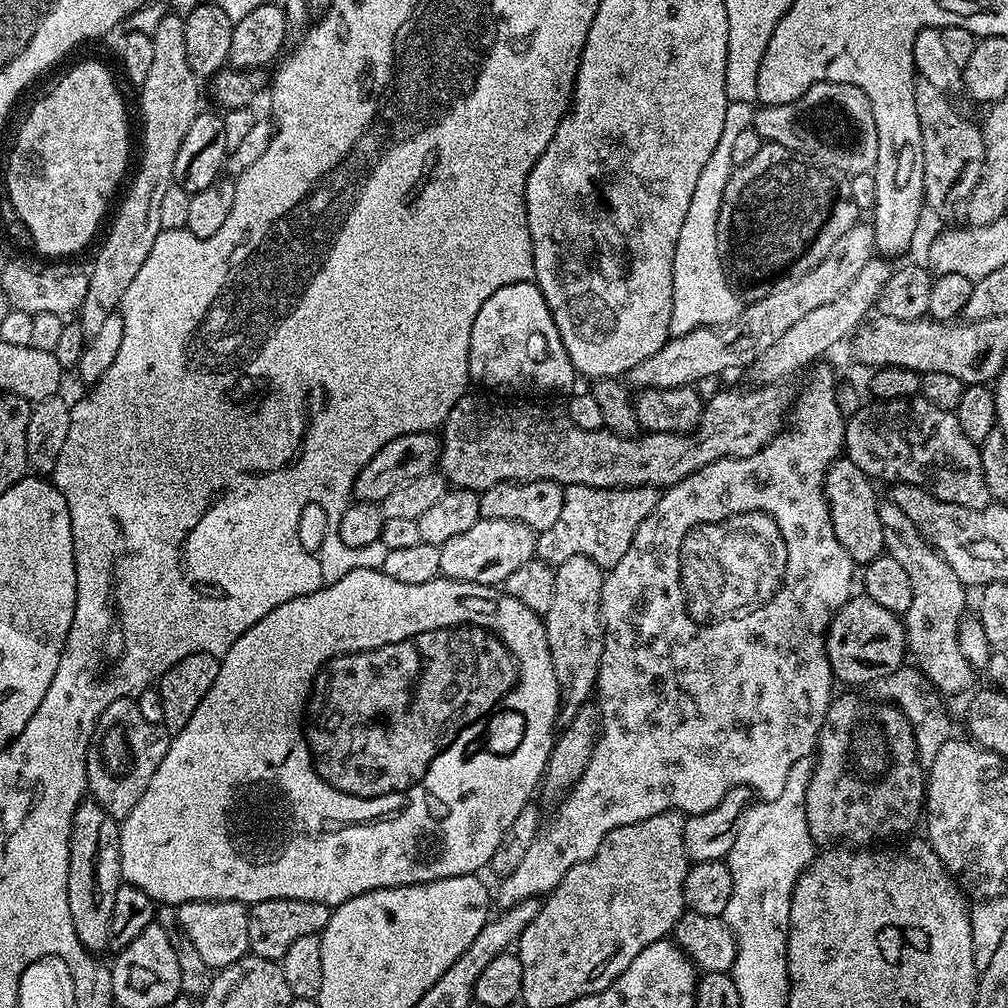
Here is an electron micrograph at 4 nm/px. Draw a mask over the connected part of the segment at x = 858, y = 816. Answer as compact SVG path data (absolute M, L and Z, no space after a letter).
M837 695L835 699L833 699L832 705L828 708L828 713L826 714L826 718L824 719L824 725L822 726L822 730L820 731L820 739L818 741L818 747L814 752L814 763L812 765L812 777L810 778L810 782L808 783L808 789L806 790L806 794L804 795L804 809L806 810L806 822L808 823L808 829L810 830L810 834L812 835L813 841L817 845L820 846L832 846L837 842L848 842L844 840L876 840L879 836L892 836L895 832L904 832L908 827L911 826L912 823L915 822L916 819L921 819L922 809L926 804L926 776L922 771L922 765L920 763L920 758L916 754L916 735L912 732L912 724L910 721L903 716L896 707L895 704L891 702L875 702L876 704L864 704L864 700L860 696L840 696Z

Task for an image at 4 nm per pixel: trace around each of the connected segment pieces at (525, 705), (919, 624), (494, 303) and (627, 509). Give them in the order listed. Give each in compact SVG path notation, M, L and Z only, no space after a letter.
M379 568L366 570L350 570L346 578L338 578L338 582L324 584L317 592L297 594L293 600L282 602L262 622L254 622L234 646L220 661L218 678L214 678L214 686L210 686L210 694L202 698L198 710L194 710L194 718L186 722L181 732L171 737L166 758L162 758L162 766L152 772L150 786L146 786L146 794L138 798L138 806L130 810L130 814L120 824L120 874L125 884L138 886L157 905L170 904L179 906L191 900L237 900L238 903L251 906L263 900L274 898L290 898L291 900L309 900L322 902L329 906L345 904L350 898L358 898L358 894L366 894L379 888L397 888L407 884L425 884L451 876L470 876L479 873L479 868L487 869L494 857L494 850L503 840L504 832L522 808L532 799L532 791L539 789L542 777L548 766L548 756L552 752L554 737L558 732L560 714L560 683L554 674L554 662L550 656L544 621L526 606L509 596L505 596L499 587L486 584L471 584L461 580L437 578L430 582L422 582L422 586L406 586L406 582L394 582Z
M881 503L879 510L887 555L898 558L898 563L906 569L910 586L914 589L910 610L902 616L911 659L916 659L913 660L915 667L920 669L925 681L937 693L956 696L971 686L974 674L974 667L962 654L962 646L959 645L959 632L966 616L964 603L968 600L964 593L967 592L966 585L960 581L958 574L954 574L950 562L943 560L928 540L922 538L914 522L910 522L910 518L906 518L906 514L902 514L896 504Z
M518 282L502 286L495 294L490 294L474 318L474 330L470 330L470 354L468 355L468 375L473 381L485 384L488 388L501 388L504 392L525 392L528 398L544 398L551 392L567 393L575 380L578 380L576 367L566 354L566 346L554 326L554 318L546 306L546 298L534 282Z
M585 484L565 487L562 502L562 518L554 522L549 532L541 532L536 538L535 559L558 565L566 558L581 556L590 558L605 570L618 566L622 554L630 550L634 534L651 512L656 510L661 493L651 486L643 488L591 488Z

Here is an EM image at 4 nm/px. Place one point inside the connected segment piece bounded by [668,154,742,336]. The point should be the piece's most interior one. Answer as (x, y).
(702, 298)

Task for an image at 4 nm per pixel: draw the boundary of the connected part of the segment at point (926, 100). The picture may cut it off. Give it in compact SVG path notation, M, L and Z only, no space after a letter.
M921 79L912 89L914 110L918 110L918 126L922 130L922 158L924 159L924 199L927 207L940 208L947 200L967 201L968 195L980 181L980 165L984 162L984 134L979 123L971 124L952 109L947 95L939 92L930 82Z

